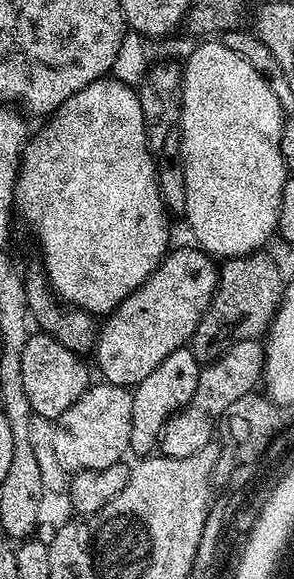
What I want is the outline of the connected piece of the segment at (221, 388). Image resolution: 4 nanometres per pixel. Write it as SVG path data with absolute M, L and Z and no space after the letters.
M260 340L240 341L226 351L222 357L208 362L199 375L199 387L195 387L195 395L191 395L191 403L174 413L161 432L159 449L167 457L186 457L195 455L213 440L213 432L224 418L225 412L235 403L235 399L243 399L243 395L254 392L258 388L265 371L265 347Z

